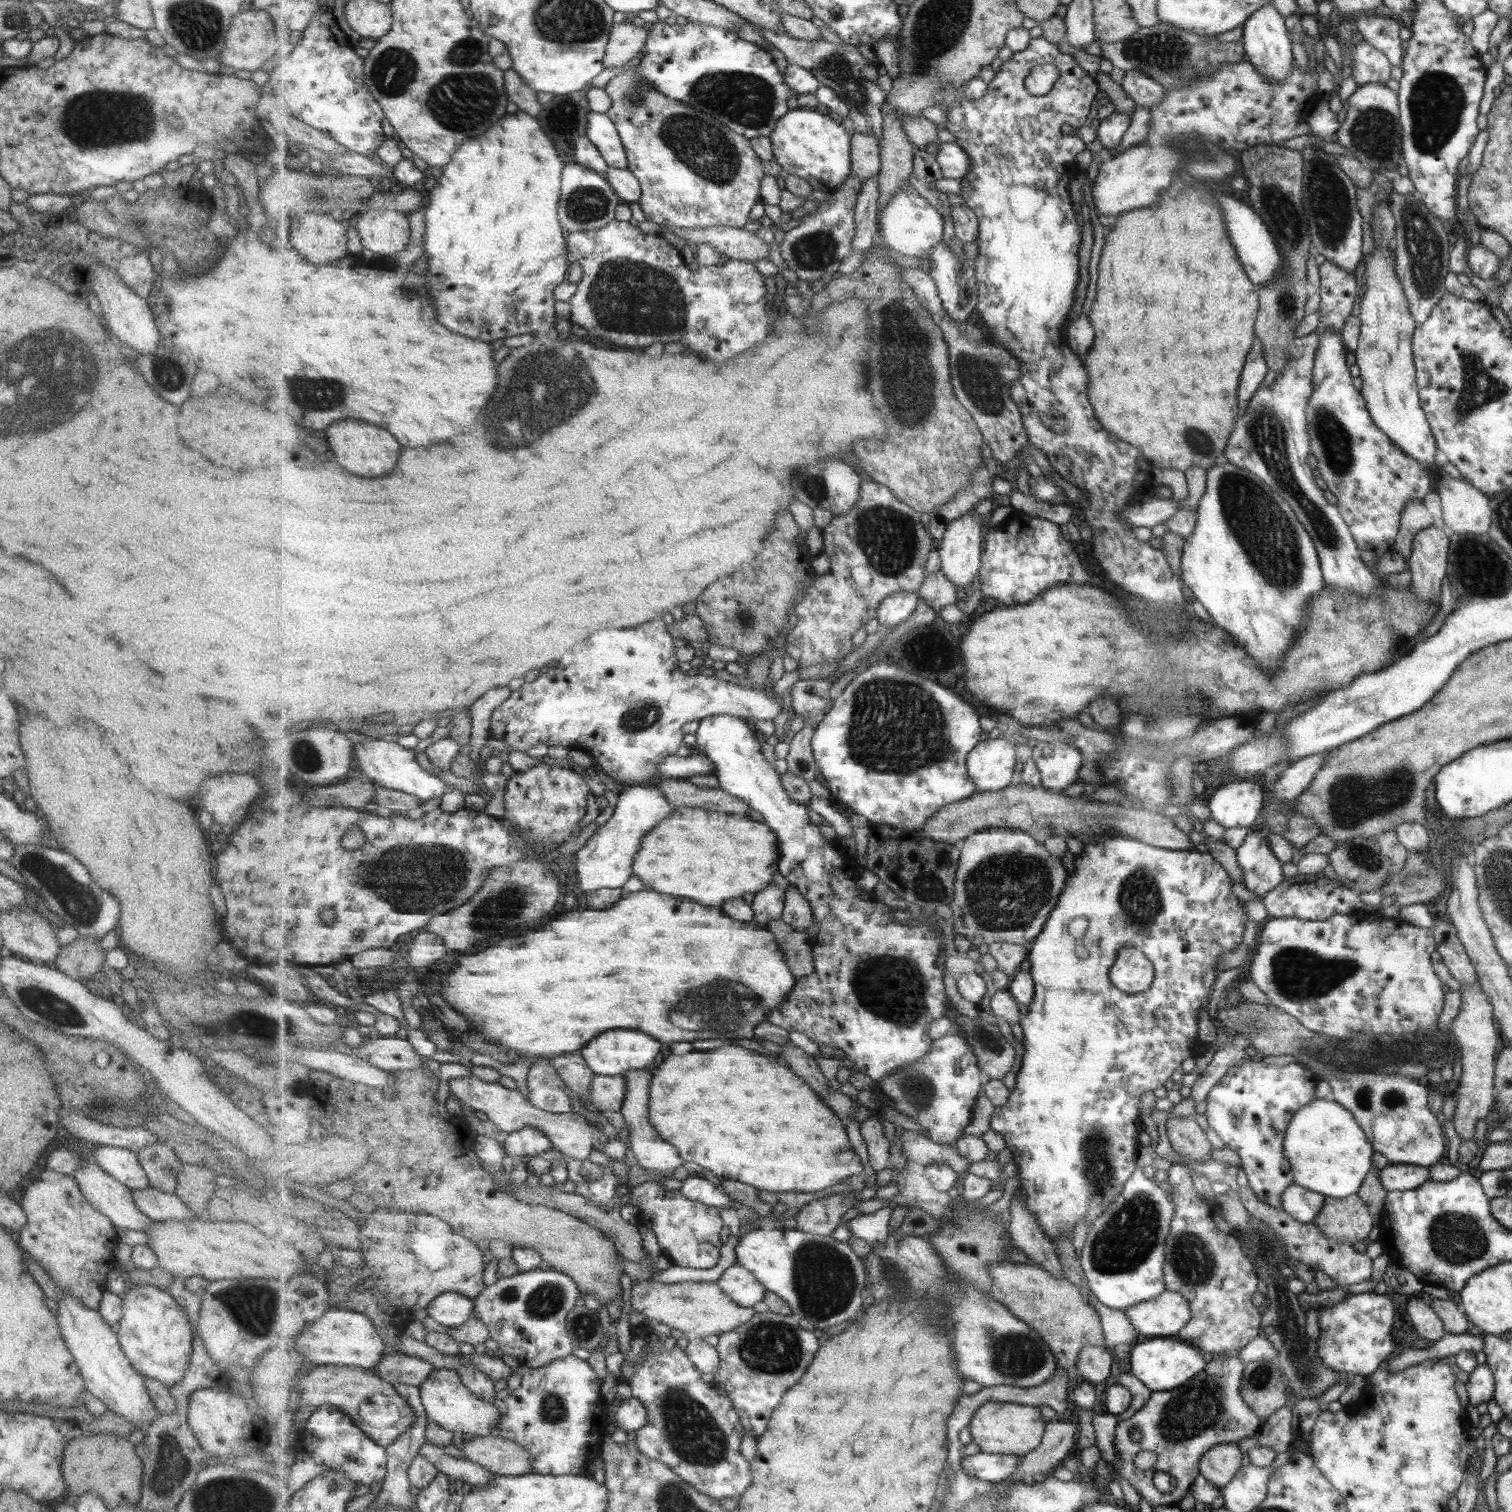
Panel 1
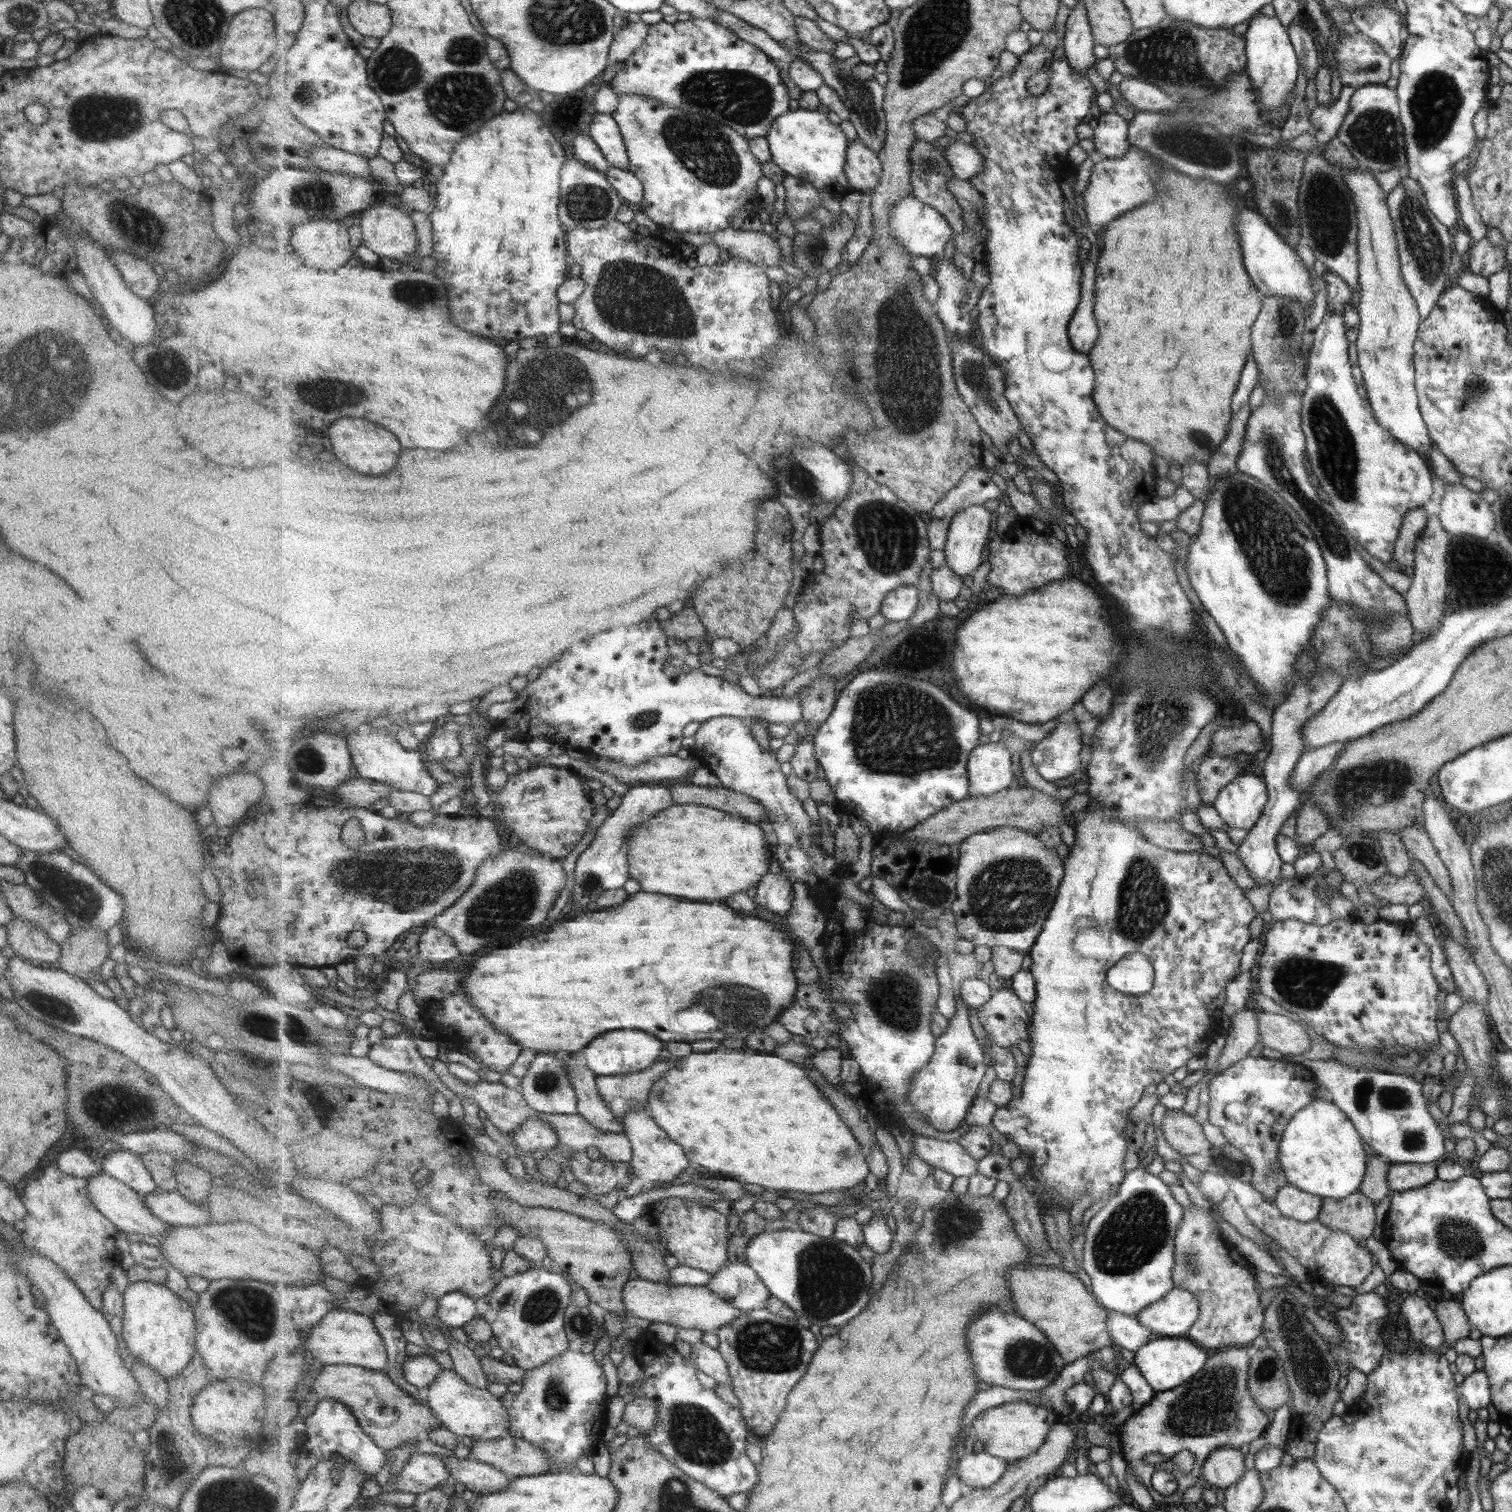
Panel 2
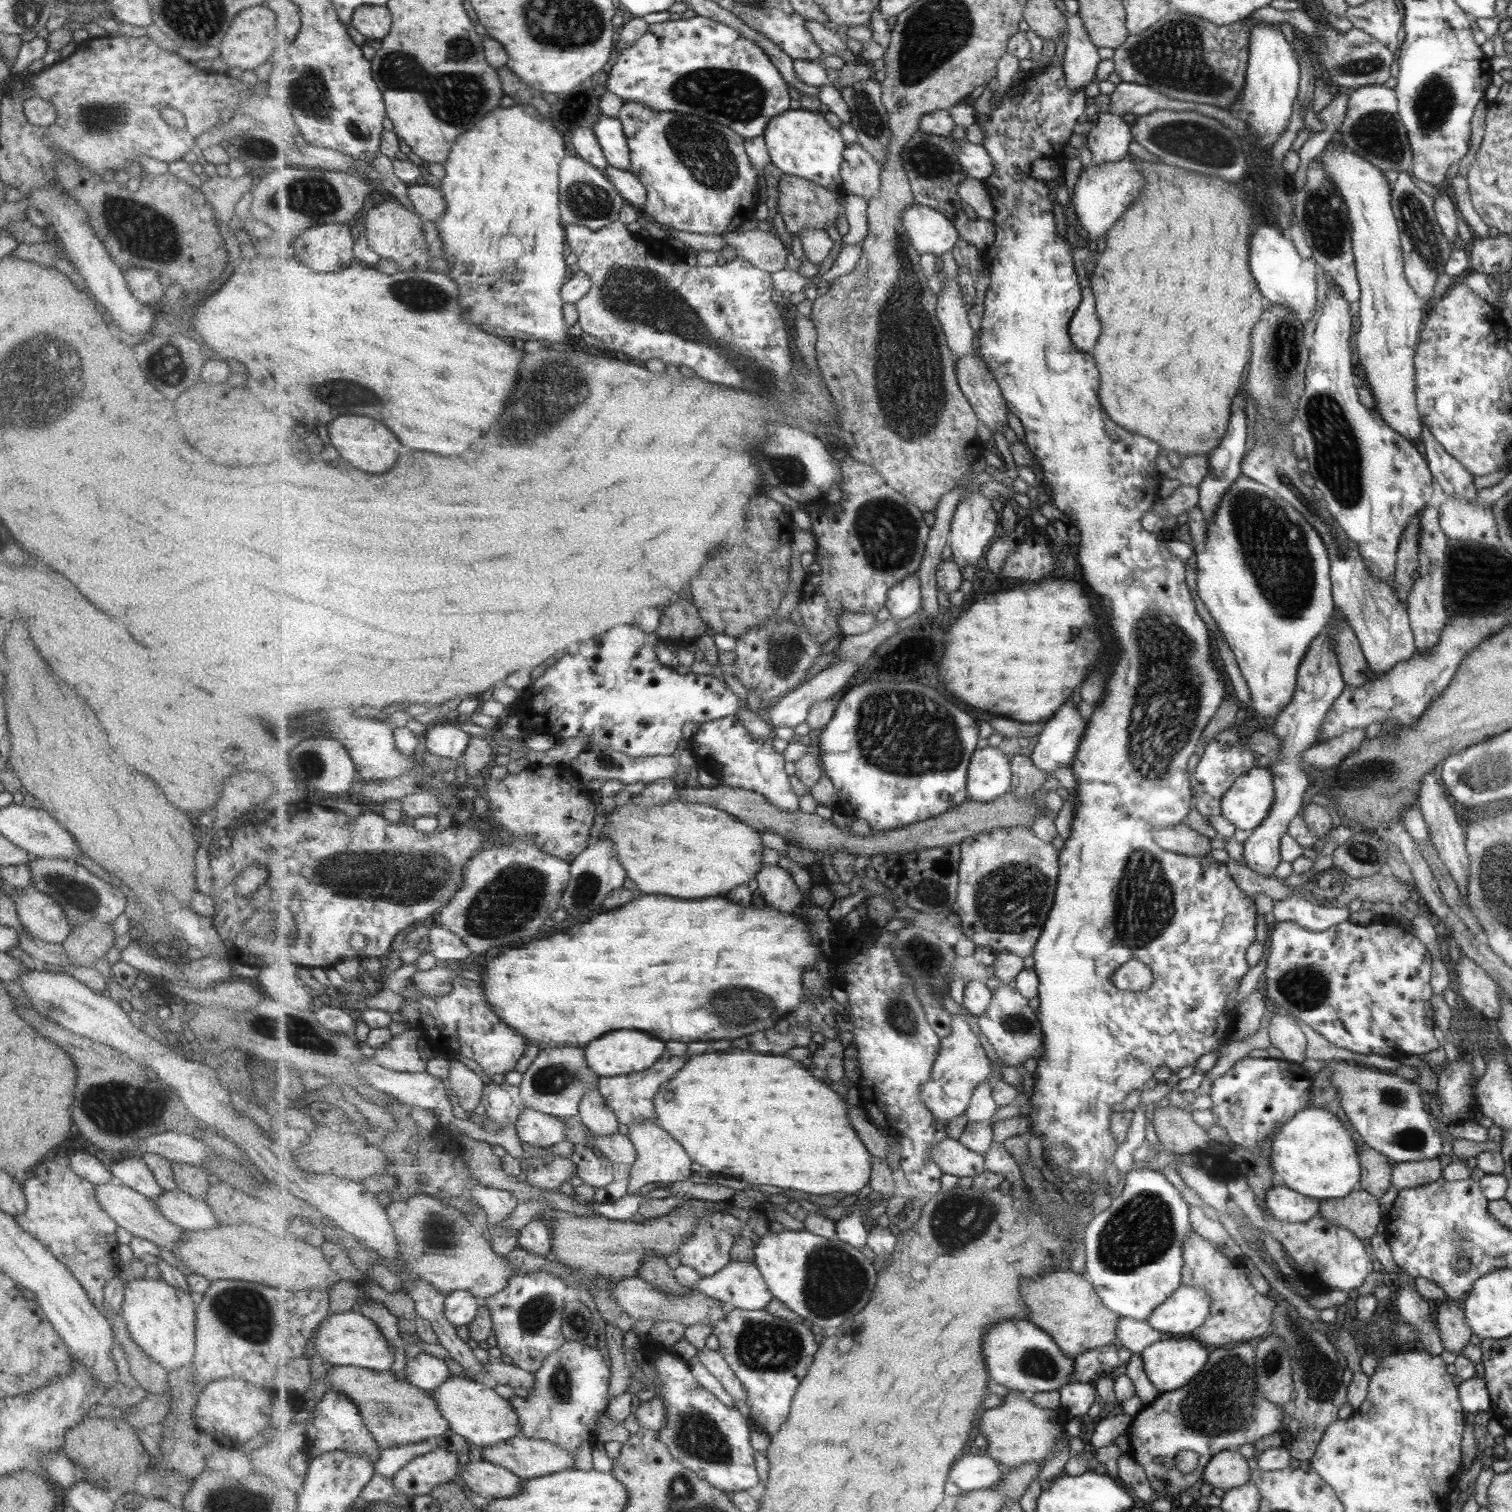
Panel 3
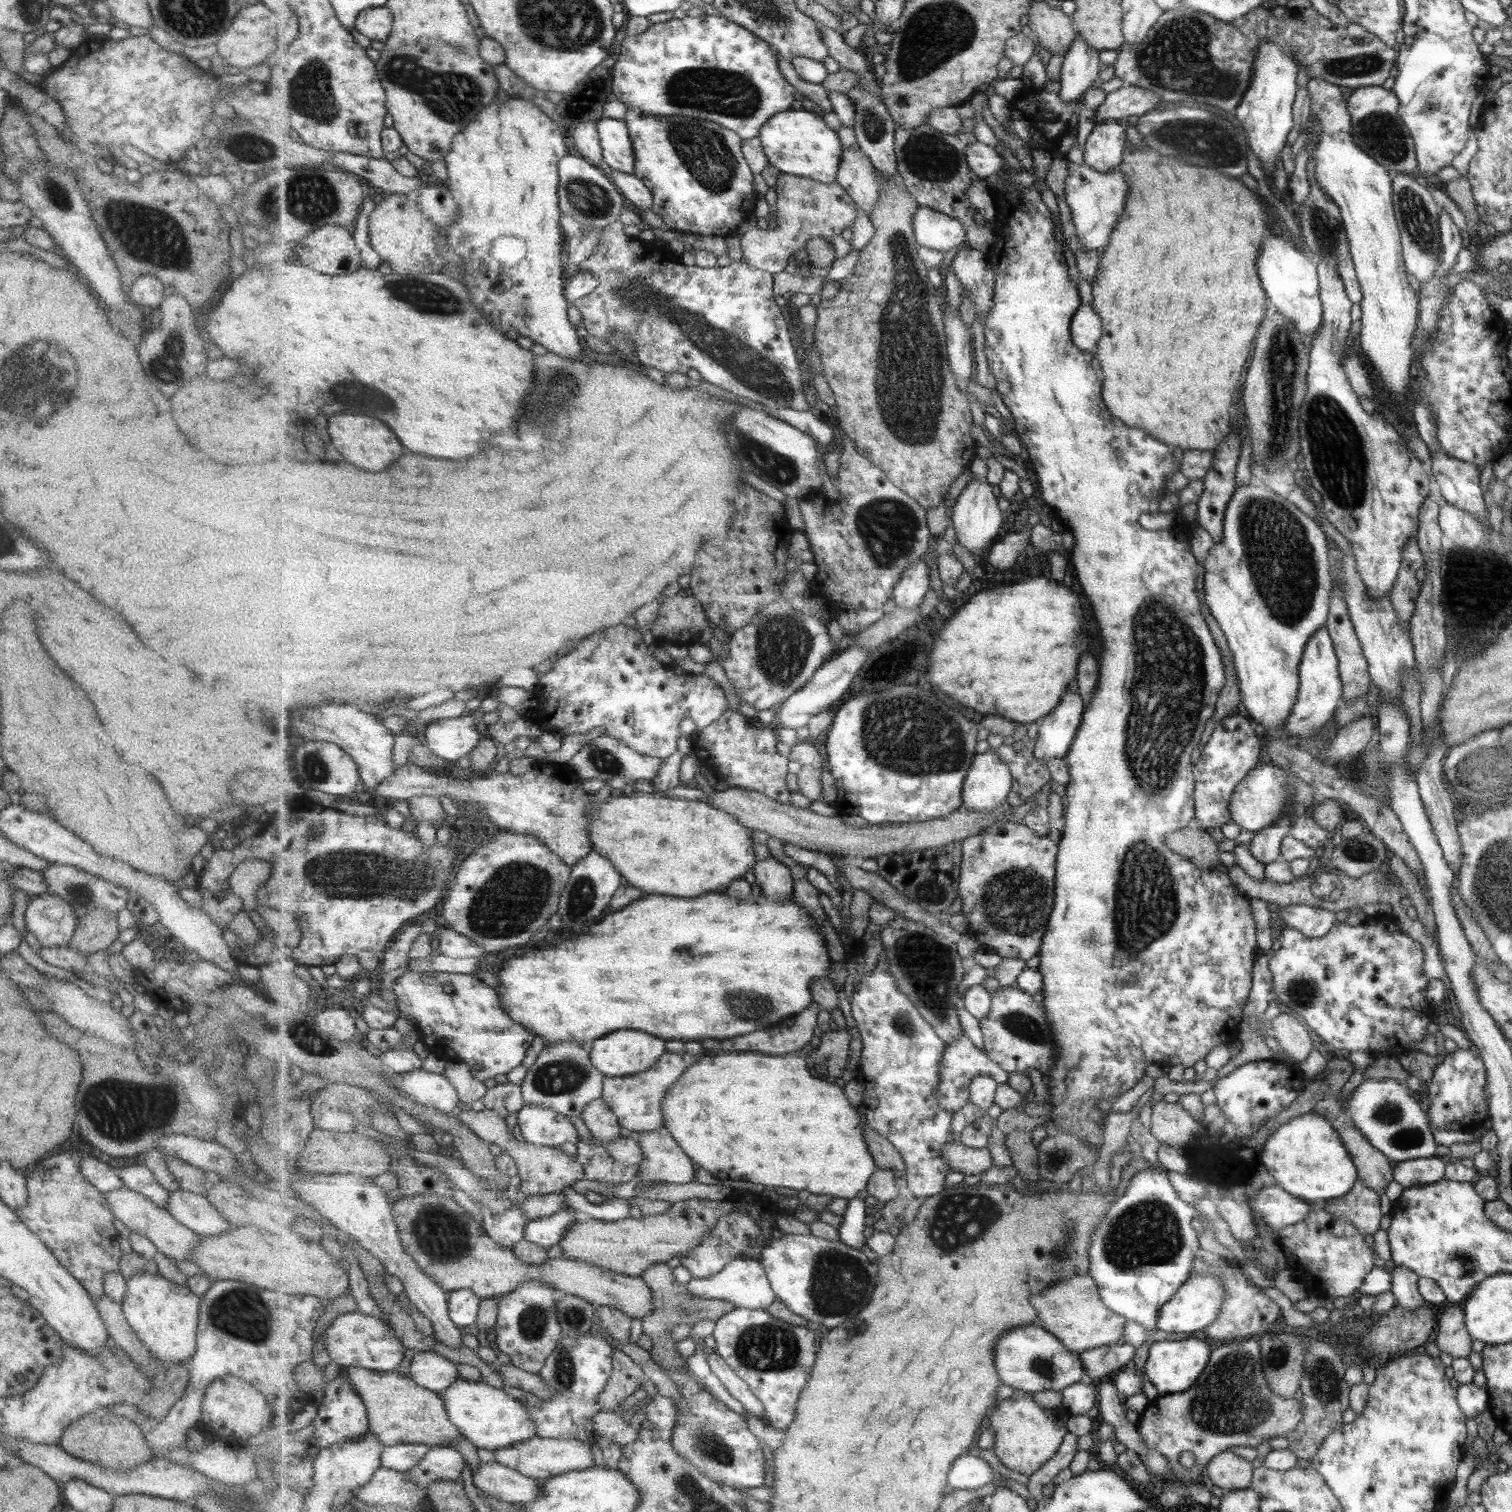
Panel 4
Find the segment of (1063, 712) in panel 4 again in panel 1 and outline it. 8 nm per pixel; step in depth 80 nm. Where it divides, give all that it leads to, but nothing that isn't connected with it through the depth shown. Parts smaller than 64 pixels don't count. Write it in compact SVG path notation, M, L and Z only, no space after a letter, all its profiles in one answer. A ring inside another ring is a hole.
M1037 742L1030 753L1046 789L1062 792L1078 782L1081 772L1081 751L1068 743Z

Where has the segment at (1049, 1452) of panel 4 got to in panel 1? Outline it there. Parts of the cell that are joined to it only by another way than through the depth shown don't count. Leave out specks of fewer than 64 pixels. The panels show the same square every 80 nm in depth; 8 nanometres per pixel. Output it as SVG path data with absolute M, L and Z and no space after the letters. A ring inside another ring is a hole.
M993 1401L982 1404L970 1420L970 1433L975 1444L985 1453L1026 1455L1040 1446L1048 1422L1043 1421L1038 1407Z

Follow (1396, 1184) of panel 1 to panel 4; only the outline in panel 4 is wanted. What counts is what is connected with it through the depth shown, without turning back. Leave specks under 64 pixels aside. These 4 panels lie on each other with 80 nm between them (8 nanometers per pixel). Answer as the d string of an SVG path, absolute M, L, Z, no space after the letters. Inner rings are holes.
M1430 1157L1397 1163L1393 1170L1393 1182L1403 1189L1427 1186L1444 1179L1446 1159Z

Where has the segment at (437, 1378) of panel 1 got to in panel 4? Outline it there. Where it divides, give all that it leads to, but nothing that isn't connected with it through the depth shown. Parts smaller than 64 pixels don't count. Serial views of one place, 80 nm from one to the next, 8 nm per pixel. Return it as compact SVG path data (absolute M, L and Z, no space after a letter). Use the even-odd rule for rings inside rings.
M463 1379L456 1380L447 1390L444 1390L439 1394L445 1401L445 1406L449 1415L449 1418L459 1427L462 1434L470 1441L475 1450L481 1448L491 1451L503 1450L503 1448L511 1448L519 1444L519 1442L525 1442L525 1440L533 1440L536 1434L536 1424L530 1417L526 1404L521 1404L515 1398L505 1393L503 1389L494 1388L484 1383L482 1380L467 1381Z

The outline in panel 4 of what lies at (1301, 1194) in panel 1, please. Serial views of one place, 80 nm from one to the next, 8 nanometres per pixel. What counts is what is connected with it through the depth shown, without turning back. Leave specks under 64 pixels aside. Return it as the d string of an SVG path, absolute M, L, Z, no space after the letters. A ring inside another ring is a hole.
M1279 1186L1262 1188L1249 1198L1249 1208L1259 1216L1261 1222L1271 1226L1273 1230L1281 1230L1305 1220L1312 1209L1310 1205L1291 1196Z

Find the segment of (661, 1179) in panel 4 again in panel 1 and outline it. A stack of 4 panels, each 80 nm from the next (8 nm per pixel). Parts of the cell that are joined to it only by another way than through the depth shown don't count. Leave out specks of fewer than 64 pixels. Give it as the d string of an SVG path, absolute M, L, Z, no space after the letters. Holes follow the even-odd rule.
M647 1067L627 1071L623 1074L627 1080L628 1092L624 1100L624 1106L621 1110L628 1129L630 1131L631 1149L639 1166L646 1171L658 1173L660 1176L669 1176L676 1168L682 1166L685 1162L677 1154L677 1149L669 1142L665 1142L659 1131L651 1124L650 1121L650 1084L653 1075Z

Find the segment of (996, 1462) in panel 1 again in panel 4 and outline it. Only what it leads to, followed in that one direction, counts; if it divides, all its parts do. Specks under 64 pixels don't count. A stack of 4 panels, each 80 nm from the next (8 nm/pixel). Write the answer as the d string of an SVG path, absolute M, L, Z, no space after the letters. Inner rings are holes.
M969 1452L953 1463L948 1476L948 1484L954 1489L979 1489L987 1482L993 1482L997 1472L983 1459Z

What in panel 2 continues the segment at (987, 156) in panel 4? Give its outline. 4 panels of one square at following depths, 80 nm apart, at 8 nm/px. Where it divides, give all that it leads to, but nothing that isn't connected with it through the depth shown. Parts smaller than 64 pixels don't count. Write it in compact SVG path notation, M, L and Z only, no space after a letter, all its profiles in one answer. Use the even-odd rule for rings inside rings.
M955 141L946 147L944 154L957 178L969 180L984 169L985 157L972 143Z

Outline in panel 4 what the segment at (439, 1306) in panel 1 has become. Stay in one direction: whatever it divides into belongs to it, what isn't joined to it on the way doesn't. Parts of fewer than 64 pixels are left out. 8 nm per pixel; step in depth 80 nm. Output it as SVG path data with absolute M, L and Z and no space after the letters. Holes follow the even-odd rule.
M469 1288L449 1293L450 1317L453 1319L453 1322L460 1329L477 1322L480 1305L483 1300Z

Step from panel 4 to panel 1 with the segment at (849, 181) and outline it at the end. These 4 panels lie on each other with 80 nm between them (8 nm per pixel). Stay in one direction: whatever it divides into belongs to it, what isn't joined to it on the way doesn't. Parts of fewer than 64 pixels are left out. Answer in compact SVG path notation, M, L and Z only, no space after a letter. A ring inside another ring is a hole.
M852 135L852 172L862 183L882 169L881 143L875 135Z

